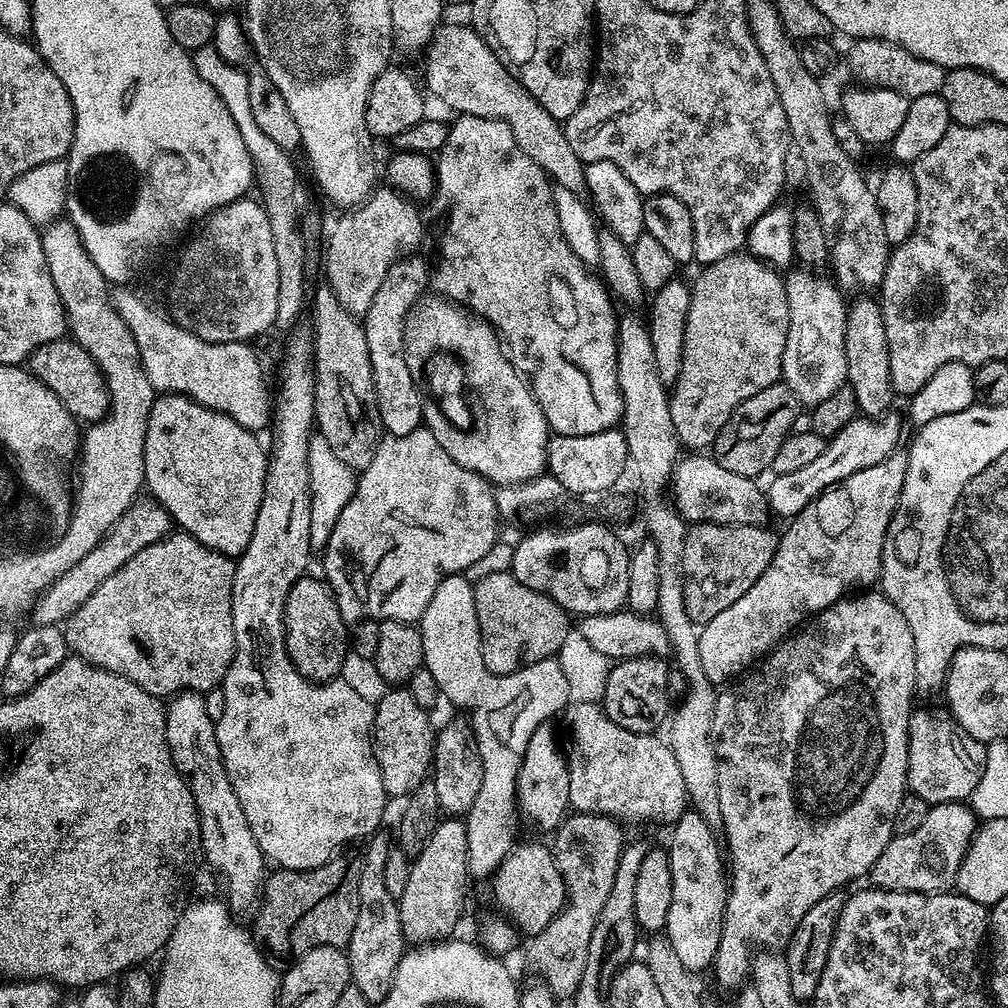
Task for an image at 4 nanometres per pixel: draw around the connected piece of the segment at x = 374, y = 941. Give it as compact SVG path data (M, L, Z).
M376 834L367 841L368 849L362 852L360 877L358 878L358 922L354 922L354 934L350 934L346 945L352 983L362 990L369 1005L376 1005L385 1000L396 977L400 960L406 951L406 941L402 922L400 921L400 906L397 897L386 890L385 867L386 854L394 847L393 841Z

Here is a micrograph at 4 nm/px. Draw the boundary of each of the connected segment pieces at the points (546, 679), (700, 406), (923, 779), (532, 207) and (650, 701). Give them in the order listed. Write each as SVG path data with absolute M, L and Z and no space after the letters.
M463 575L444 577L444 581L434 590L434 598L422 614L418 622L422 650L424 651L423 667L434 674L434 682L438 686L441 697L460 708L472 708L470 723L472 733L478 746L478 754L482 758L482 786L478 790L478 798L474 798L474 806L466 814L466 846L468 847L468 871L473 877L491 877L496 867L505 860L518 843L516 831L520 828L521 817L518 813L516 798L516 779L519 767L522 766L523 754L527 742L539 724L552 718L555 712L563 713L569 703L566 675L556 658L539 660L525 668L514 670L505 676L495 676L486 670L482 662L480 649L480 631L478 630L478 614L474 610L473 585Z
M729 254L718 262L701 267L700 277L691 281L690 287L690 308L686 314L686 334L684 335L684 345L682 346L682 370L678 370L678 378L675 384L671 385L668 405L670 406L670 418L674 422L676 437L680 439L681 445L688 450L708 450L715 442L717 434L730 421L736 407L744 402L751 395L758 394L758 390L766 390L766 386L777 383L781 379L782 358L784 357L784 343L788 333L788 290L785 281L780 280L781 274L775 267L762 260L756 259L755 255Z
M917 707L908 717L908 788L928 805L955 804L971 797L986 762L985 745L970 738L947 707Z
M460 116L456 121L451 121L448 137L434 160L435 167L435 193L434 200L440 203L444 211L444 229L440 232L440 261L434 264L434 288L443 299L452 301L462 308L471 310L480 319L491 324L500 337L503 347L517 372L530 377L530 387L542 414L546 418L549 429L557 436L581 436L582 434L598 434L608 428L617 427L621 423L624 407L622 406L622 394L618 386L618 374L616 373L616 326L617 313L612 313L613 301L609 291L601 284L601 281L591 276L589 269L570 250L570 246L564 240L560 232L556 207L552 201L553 185L547 176L541 173L539 166L522 150L518 150L518 142L514 142L514 134L510 126L501 120L490 118L478 118L477 116Z
M621 659L619 662L613 663L611 665L611 668L609 670L609 676L606 678L606 686L605 686L604 696L602 699L602 707L603 707L604 713L606 713L608 717L614 721L615 724L617 724L618 726L622 726L623 728L625 728L626 730L630 730L631 732L646 732L646 733L652 734L657 731L656 727L658 727L659 724L661 727L661 725L665 723L666 717L669 715L669 712L670 712L670 704L668 708L668 668L666 665L662 663L664 662L657 663L660 665L654 668L652 666L648 667L648 666L642 665L642 664L645 664L642 662L637 663L635 659Z

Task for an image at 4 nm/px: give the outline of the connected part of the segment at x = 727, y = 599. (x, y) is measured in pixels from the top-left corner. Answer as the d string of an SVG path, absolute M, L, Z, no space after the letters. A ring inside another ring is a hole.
M694 524L684 534L684 602L686 614L697 625L709 624L714 614L734 606L770 566L776 553L777 533L758 524Z

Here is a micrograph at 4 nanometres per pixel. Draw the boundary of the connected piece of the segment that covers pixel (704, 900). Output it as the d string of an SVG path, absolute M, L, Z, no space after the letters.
M685 810L671 825L670 832L672 841L666 844L666 848L670 874L674 878L674 898L670 898L666 935L682 966L700 974L703 968L713 967L718 942L722 938L724 908L728 905L730 887L726 879L726 860L717 833L695 810Z

